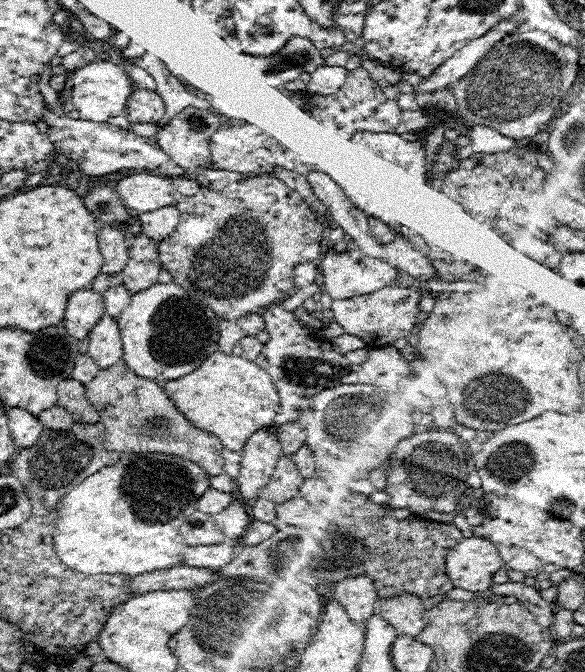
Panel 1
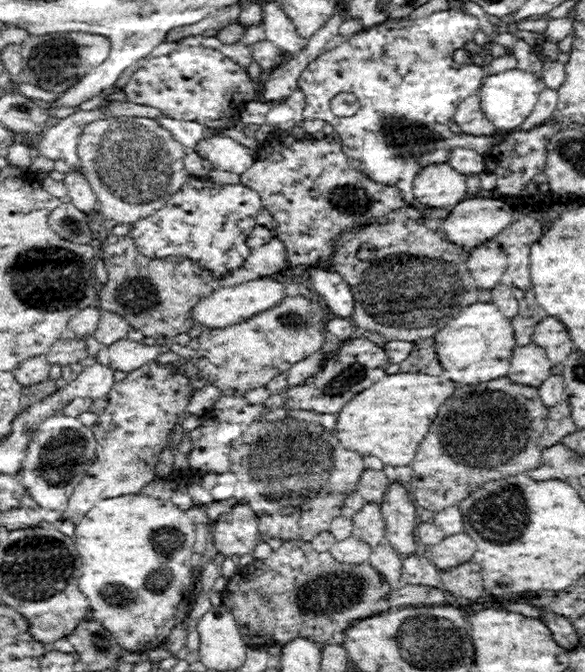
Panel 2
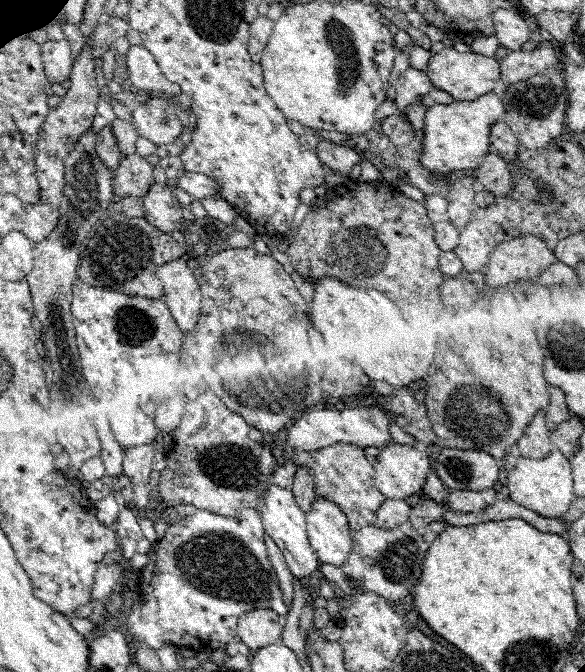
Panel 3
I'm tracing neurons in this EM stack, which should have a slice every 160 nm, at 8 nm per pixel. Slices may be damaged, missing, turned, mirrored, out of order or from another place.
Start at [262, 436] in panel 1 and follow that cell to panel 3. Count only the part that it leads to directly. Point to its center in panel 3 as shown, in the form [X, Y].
[524, 256]

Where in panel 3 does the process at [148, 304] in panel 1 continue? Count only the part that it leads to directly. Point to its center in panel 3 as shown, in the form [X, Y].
[398, 470]

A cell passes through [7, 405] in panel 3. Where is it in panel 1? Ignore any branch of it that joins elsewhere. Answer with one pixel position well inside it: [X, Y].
[518, 84]

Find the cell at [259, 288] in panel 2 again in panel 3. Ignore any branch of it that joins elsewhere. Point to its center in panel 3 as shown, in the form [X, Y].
[182, 296]

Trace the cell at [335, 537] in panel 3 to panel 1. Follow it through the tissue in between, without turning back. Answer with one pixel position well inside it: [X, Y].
[141, 192]

